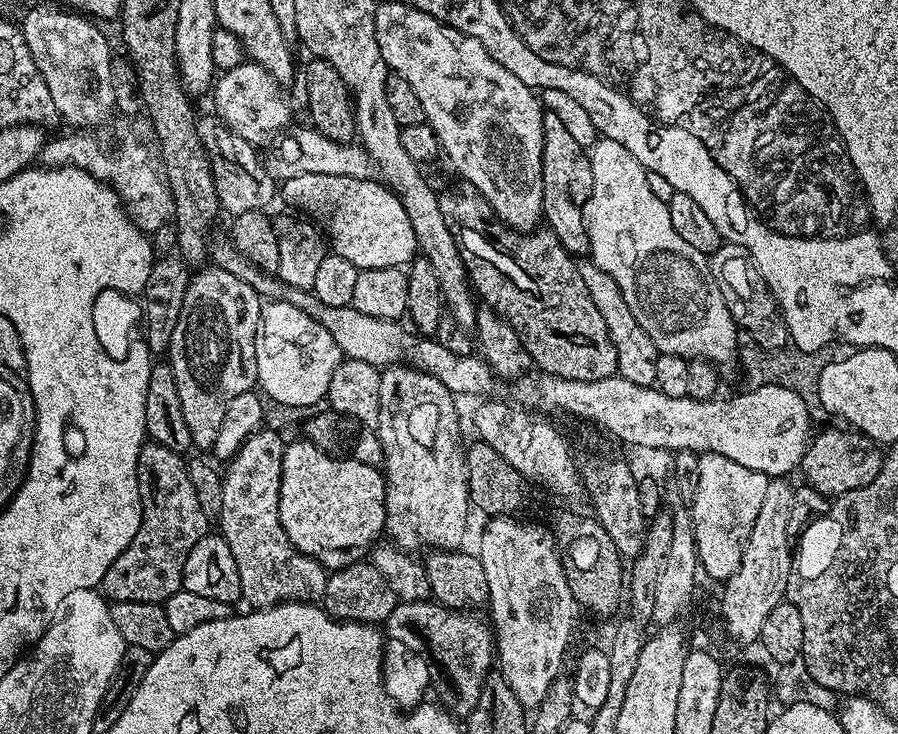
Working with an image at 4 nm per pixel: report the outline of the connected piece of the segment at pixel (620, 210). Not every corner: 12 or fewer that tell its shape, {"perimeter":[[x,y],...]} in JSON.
{"perimeter":[[622,146],[588,152],[590,259],[659,353],[717,366],[737,327],[709,257]]}

